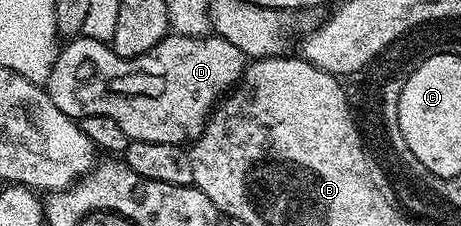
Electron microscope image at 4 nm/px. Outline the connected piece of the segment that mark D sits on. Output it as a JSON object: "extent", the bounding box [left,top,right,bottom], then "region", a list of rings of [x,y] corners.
{"extent":[48,36,244,146],"region":[[[85,36],[75,37],[67,41],[70,42],[67,46],[65,43],[61,47],[58,61],[54,63],[54,71],[48,83],[50,99],[56,108],[60,108],[60,112],[72,120],[90,114],[105,114],[120,126],[130,140],[136,142],[173,146],[186,144],[186,141],[189,143],[205,130],[216,103],[223,97],[221,94],[226,89],[229,91],[241,79],[244,55],[240,48],[217,36],[205,40],[178,36],[173,40],[174,51],[166,62],[166,75],[148,75],[142,82],[142,98],[137,98],[126,91],[124,79],[116,79],[111,86],[106,79],[107,43],[93,42]]]}

